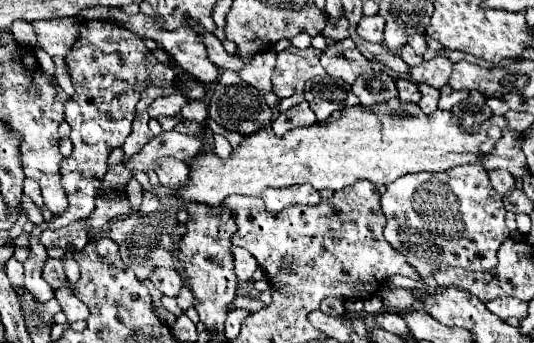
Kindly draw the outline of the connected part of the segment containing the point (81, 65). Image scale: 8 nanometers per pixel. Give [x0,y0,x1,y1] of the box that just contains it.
[25,20,173,304]

